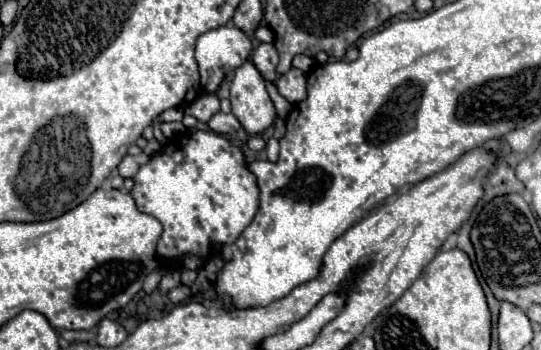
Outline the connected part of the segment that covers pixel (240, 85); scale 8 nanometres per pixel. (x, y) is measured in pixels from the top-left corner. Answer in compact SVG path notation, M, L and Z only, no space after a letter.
M244 62L234 72L230 86L232 114L240 120L248 134L260 134L272 126L276 118L274 104L266 92L264 78L252 62Z

